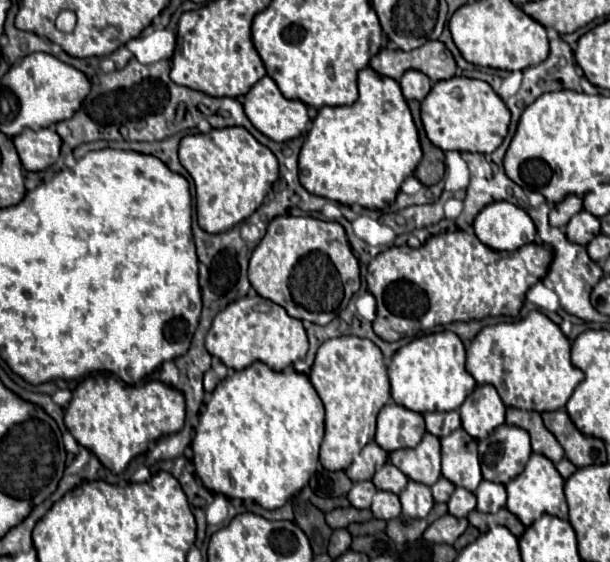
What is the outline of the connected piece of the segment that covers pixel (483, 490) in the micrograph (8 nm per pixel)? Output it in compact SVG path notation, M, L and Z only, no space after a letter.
M484 479L474 491L474 495L478 499L476 509L482 513L496 513L500 507L506 505L506 487L502 483Z

